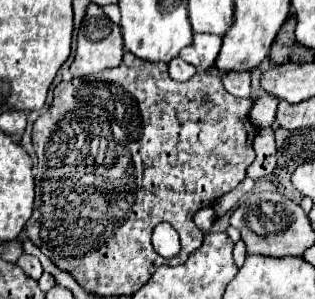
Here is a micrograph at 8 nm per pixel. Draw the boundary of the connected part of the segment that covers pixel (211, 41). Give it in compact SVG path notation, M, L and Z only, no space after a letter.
M195 34L191 48L183 48L179 56L199 70L211 70L215 66L219 48L221 48L221 36Z

